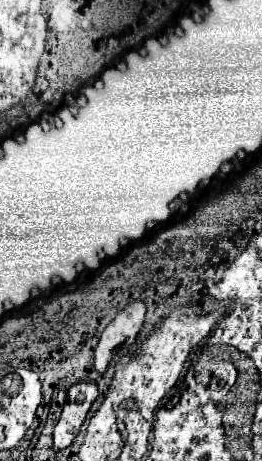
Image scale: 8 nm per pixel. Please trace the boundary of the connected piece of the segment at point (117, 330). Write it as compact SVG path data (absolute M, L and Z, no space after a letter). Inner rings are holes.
M141 301L129 303L123 311L119 311L119 315L107 325L107 329L103 331L99 345L95 347L95 357L93 357L93 369L103 375L109 367L109 361L113 359L113 353L117 347L121 345L131 345L135 343L141 327L143 327L143 319L145 319L145 305Z

